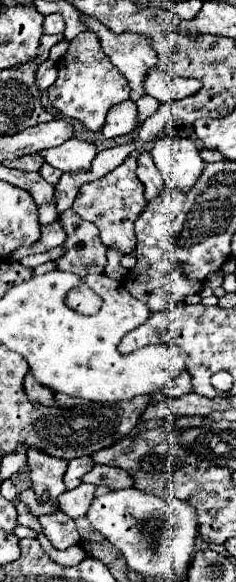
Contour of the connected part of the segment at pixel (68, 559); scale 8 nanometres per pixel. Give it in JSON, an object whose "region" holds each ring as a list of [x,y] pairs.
{"region":[[[39,534],[39,536],[37,536],[37,540],[39,540],[39,544],[41,544],[43,552],[45,552],[53,562],[63,564],[63,566],[75,566],[75,564],[79,564],[79,562],[87,556],[87,554],[83,552],[83,548],[79,548],[79,546],[71,546],[71,548],[67,548],[67,550],[51,548],[51,542],[47,540],[47,536],[45,536],[45,534]]]}

